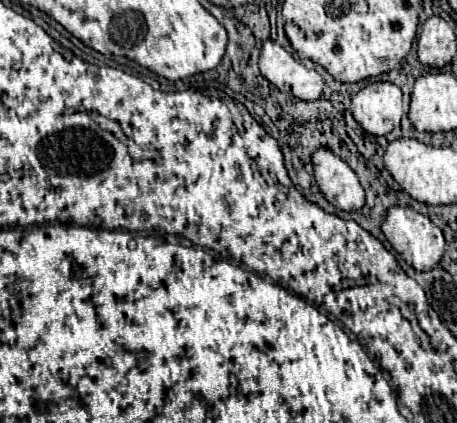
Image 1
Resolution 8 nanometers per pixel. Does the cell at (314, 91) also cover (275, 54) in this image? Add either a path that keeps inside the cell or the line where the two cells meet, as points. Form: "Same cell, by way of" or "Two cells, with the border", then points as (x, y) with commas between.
Same cell, by way of (308, 90), (292, 79)

